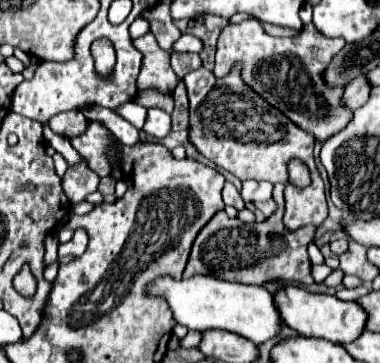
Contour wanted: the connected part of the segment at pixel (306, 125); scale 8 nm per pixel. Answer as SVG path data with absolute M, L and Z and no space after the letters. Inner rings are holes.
M247 19L239 25L227 25L219 35L213 73L223 77L233 63L241 61L247 85L263 95L267 103L279 107L279 111L283 111L295 125L313 135L315 141L323 143L353 119L353 111L343 101L345 85L331 87L323 77L329 63L343 47L343 39L327 39L319 35L313 23L309 23L297 37L271 37L261 29L257 19Z

